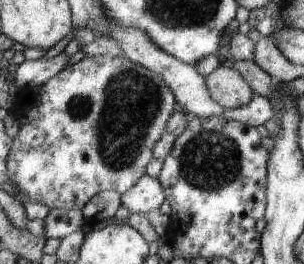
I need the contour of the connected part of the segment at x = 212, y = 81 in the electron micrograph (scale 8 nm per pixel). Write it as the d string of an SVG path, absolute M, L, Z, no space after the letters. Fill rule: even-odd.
M223 64L207 78L212 98L224 108L238 108L253 102L255 92L232 64Z

